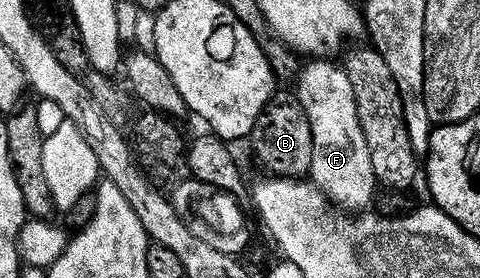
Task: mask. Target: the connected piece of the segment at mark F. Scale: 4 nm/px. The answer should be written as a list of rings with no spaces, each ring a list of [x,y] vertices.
[[[326,60],[307,61],[310,63],[305,63],[296,75],[296,93],[312,128],[312,168],[308,178],[335,207],[362,212],[375,201],[376,183],[368,144],[364,144],[364,132],[356,116],[354,86],[339,63],[337,66],[322,61]]]

